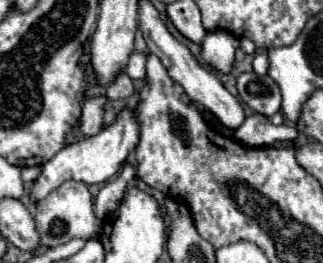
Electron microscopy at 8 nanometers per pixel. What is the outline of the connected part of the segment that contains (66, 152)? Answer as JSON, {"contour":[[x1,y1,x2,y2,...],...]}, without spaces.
{"contour":[[123,109,125,113,119,113,117,119,109,125,103,125,103,129,93,135,87,137,83,141,65,145,51,161,47,161,43,165,41,175,37,177,37,181,33,183,31,189,31,201,37,203,39,197,47,197,47,193,55,191,63,181,83,181,83,183,103,183,107,179,111,179,127,161,127,155,137,147,139,143,139,121,137,121,137,113,131,113,129,109]]}

